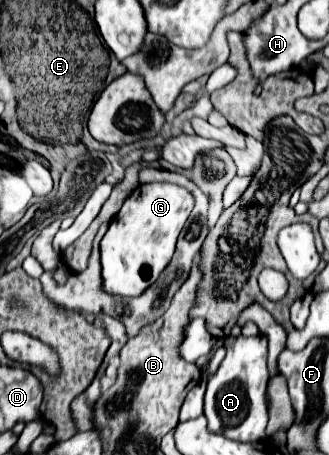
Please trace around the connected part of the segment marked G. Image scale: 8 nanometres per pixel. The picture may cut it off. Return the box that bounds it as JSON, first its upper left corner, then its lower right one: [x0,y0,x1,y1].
[102,182,194,296]

